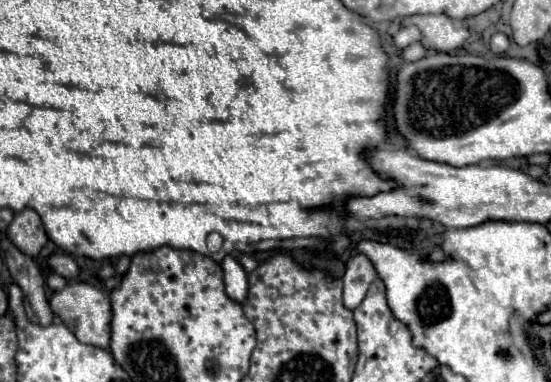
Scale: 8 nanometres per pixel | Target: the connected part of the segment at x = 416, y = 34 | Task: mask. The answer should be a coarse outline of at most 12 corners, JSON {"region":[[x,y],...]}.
{"region":[[414,25],[394,35],[396,47],[420,41],[420,31]]}

